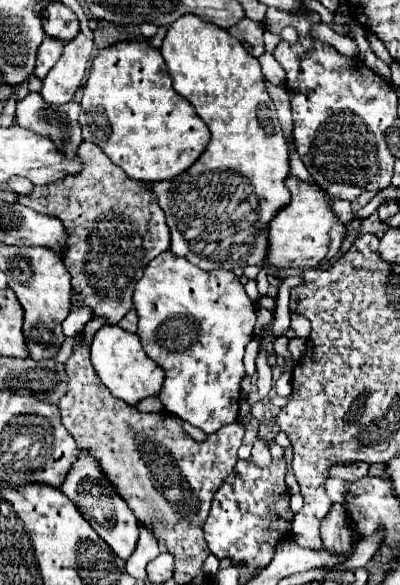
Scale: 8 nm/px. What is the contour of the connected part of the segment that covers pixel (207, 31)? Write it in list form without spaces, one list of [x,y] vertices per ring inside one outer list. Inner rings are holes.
[[[180,16],[174,24],[170,24],[160,52],[172,76],[174,90],[196,108],[198,116],[212,132],[208,148],[192,168],[172,180],[148,184],[158,194],[158,202],[166,212],[166,222],[172,232],[170,250],[192,262],[194,256],[216,262],[234,262],[244,258],[244,266],[260,266],[268,248],[266,224],[278,208],[290,202],[290,192],[284,186],[284,178],[290,172],[288,148],[276,118],[274,102],[266,90],[260,64],[246,52],[240,40],[234,40],[234,36],[228,34],[228,30],[222,30],[216,24],[204,24],[198,16]]]

